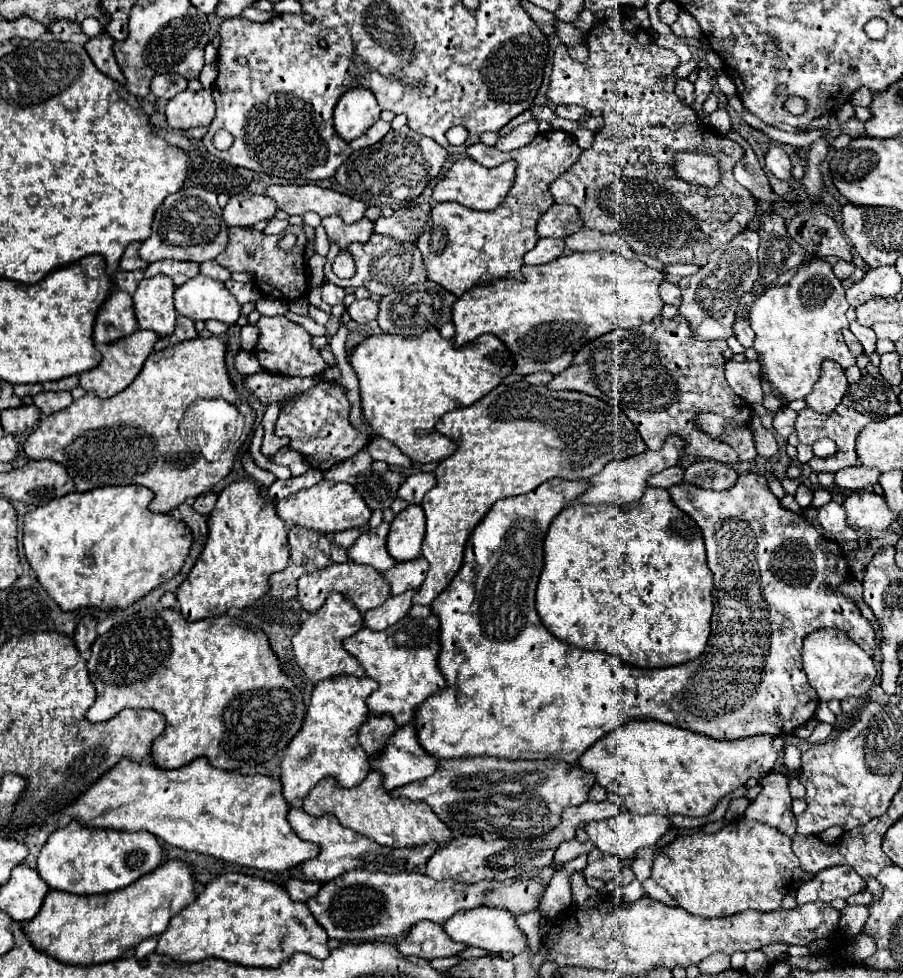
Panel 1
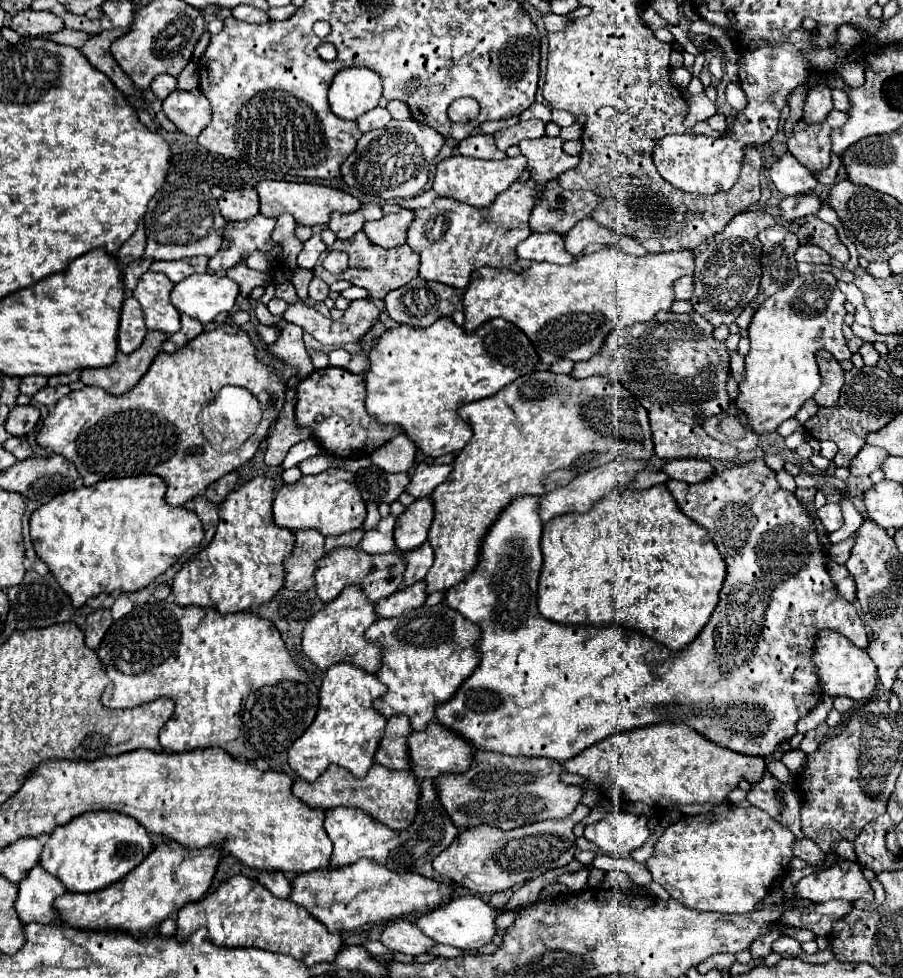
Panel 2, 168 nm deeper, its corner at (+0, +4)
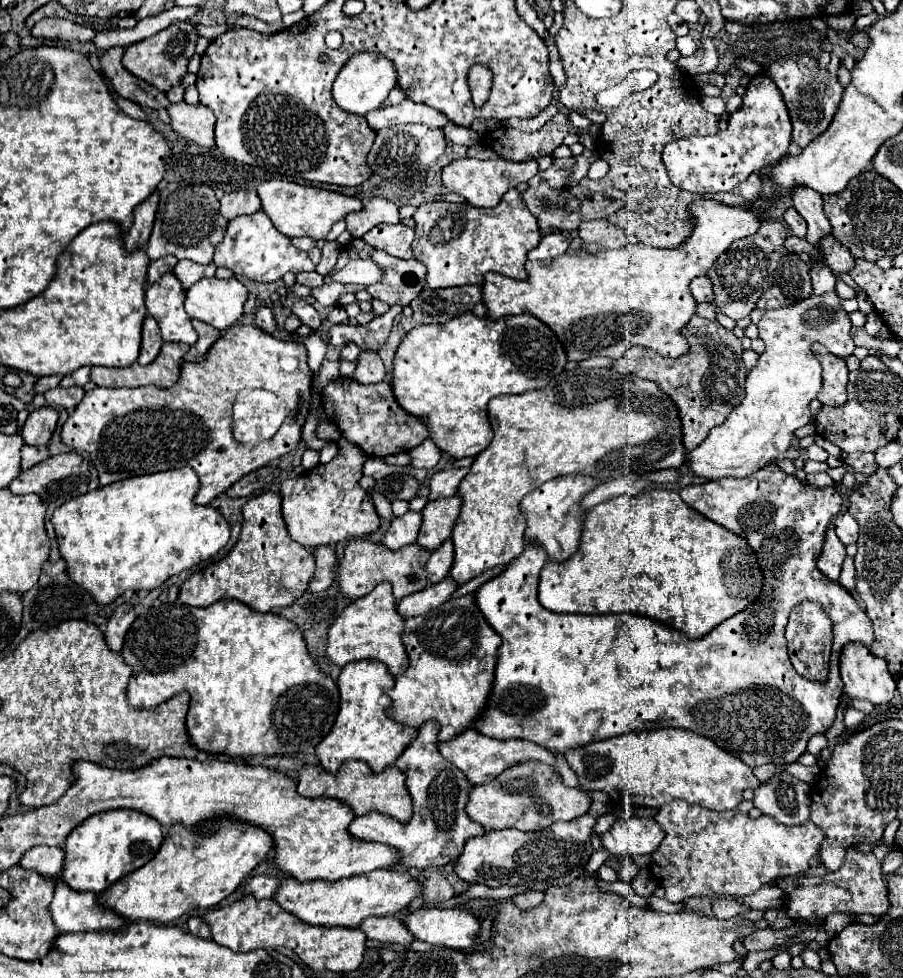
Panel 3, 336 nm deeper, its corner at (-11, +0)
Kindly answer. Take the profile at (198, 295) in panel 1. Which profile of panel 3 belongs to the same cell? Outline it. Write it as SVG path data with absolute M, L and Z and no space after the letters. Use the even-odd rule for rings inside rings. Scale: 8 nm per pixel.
M203 278L187 290L185 310L191 318L197 318L217 330L225 330L243 316L247 296L247 288L237 278Z

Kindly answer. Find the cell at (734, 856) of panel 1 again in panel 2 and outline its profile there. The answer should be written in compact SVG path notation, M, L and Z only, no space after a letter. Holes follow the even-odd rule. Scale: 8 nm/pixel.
M720 804L710 814L686 816L684 820L668 826L654 846L654 854L646 860L646 866L652 874L652 880L688 908L702 912L744 914L752 912L770 892L774 882L788 872L792 860L792 842L794 834L780 822L772 820L772 816L768 816L764 810L754 806L738 808L734 804Z

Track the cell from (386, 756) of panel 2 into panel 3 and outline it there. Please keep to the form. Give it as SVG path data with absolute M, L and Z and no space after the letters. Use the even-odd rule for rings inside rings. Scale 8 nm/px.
M433 720L425 722L419 728L419 736L407 746L407 750L395 762L397 768L407 774L407 788L415 802L413 818L407 824L403 824L381 812L367 812L365 816L357 816L349 826L349 832L359 840L381 842L399 848L403 856L403 866L417 870L423 870L427 866L441 868L447 862L457 860L463 852L467 838L485 834L485 828L473 822L465 812L469 792L473 786L459 768L455 768L449 760L445 760L439 754L437 734L439 724L435 724Z

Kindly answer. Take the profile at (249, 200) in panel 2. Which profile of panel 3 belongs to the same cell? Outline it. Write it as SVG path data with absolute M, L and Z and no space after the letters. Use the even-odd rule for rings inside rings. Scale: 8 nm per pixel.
M243 190L229 192L219 202L221 202L219 214L225 220L233 220L241 214L253 214L253 212L261 210L261 200L259 200L257 192L243 192Z

